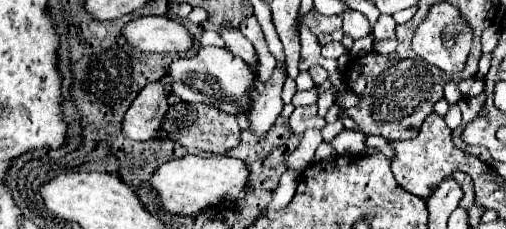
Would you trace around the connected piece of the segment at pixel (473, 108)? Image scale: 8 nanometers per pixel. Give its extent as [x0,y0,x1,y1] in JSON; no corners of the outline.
[459,93,486,125]

